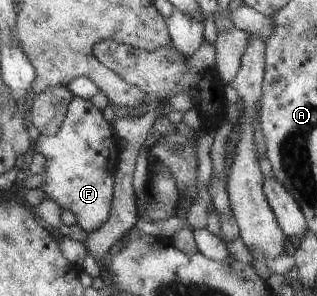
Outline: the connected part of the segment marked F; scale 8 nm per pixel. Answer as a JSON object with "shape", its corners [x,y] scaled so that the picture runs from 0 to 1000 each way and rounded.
{"shape":[[[233,324],[192,439],[177,459],[132,453],[120,490],[110,490],[110,510],[132,517],[151,544],[145,584],[136,591],[142,615],[129,625],[132,639],[158,672],[170,672],[183,693],[224,713],[243,740],[243,764],[274,787],[315,774],[347,740],[363,662],[363,598],[375,574],[372,551],[385,510],[379,476],[360,429],[334,409],[325,372],[315,375],[274,334]]]}

